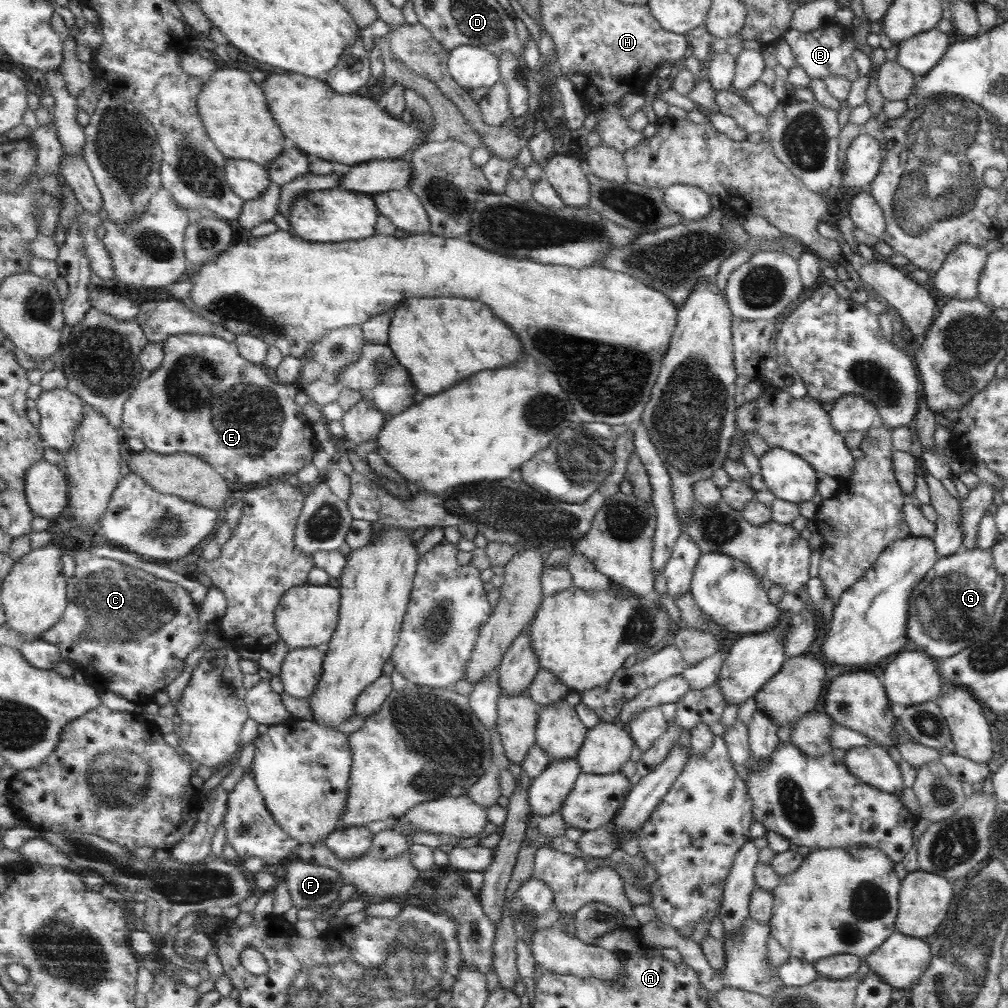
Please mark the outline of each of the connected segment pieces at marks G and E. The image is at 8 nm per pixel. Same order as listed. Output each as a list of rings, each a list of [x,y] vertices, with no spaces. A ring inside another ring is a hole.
[[[961,549],[953,556],[938,557],[908,594],[906,637],[935,661],[953,656],[984,633],[1005,581],[993,568],[989,549]]]
[[[176,334],[169,336],[162,343],[164,348],[164,361],[158,370],[154,370],[151,374],[139,383],[139,386],[133,391],[133,394],[127,400],[124,407],[123,430],[126,438],[135,437],[140,439],[146,447],[151,451],[157,452],[159,455],[176,455],[179,453],[188,453],[203,458],[207,463],[214,465],[215,471],[227,478],[230,483],[245,484],[269,484],[281,480],[285,474],[296,475],[303,466],[312,464],[315,451],[318,450],[317,441],[315,440],[315,432],[311,426],[311,422],[307,419],[304,408],[301,408],[295,402],[297,391],[301,390],[300,386],[281,386],[281,383],[273,382],[269,378],[269,374],[263,370],[262,365],[255,364],[238,351],[238,345],[229,342],[224,338],[208,334]]]

